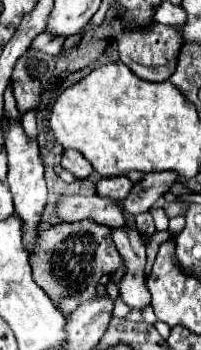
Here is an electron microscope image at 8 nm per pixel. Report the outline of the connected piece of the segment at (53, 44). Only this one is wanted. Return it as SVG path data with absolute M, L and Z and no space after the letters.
M39 33L33 43L31 43L31 49L37 49L37 51L43 51L47 55L59 55L61 47L63 47L63 41L65 39L57 39L57 37L51 37L47 33Z

